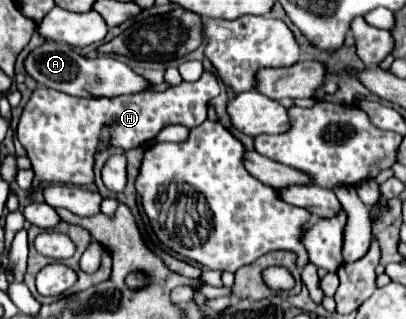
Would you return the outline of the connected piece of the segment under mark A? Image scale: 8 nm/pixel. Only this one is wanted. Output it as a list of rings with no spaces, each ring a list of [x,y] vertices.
[[[46,42],[34,48],[24,60],[24,70],[38,84],[64,92],[68,96],[80,96],[80,98],[100,98],[100,96],[112,98],[112,96],[122,96],[122,94],[144,92],[148,88],[148,82],[142,76],[134,74],[124,62],[112,56],[90,60],[90,58],[80,56],[72,46],[62,44],[62,42]]]

